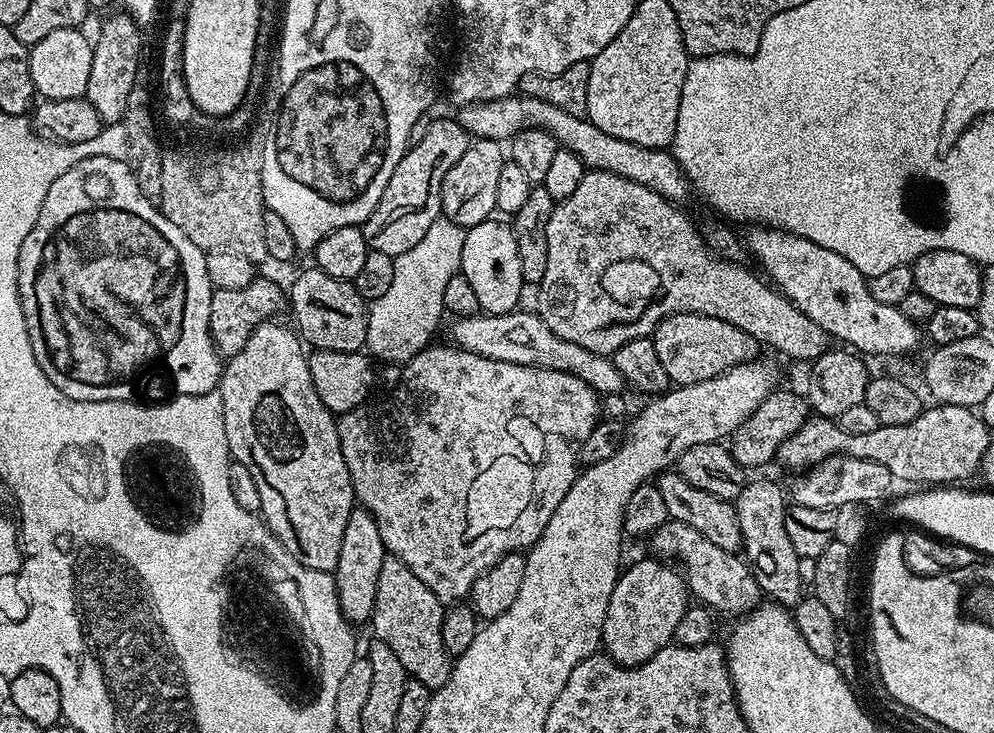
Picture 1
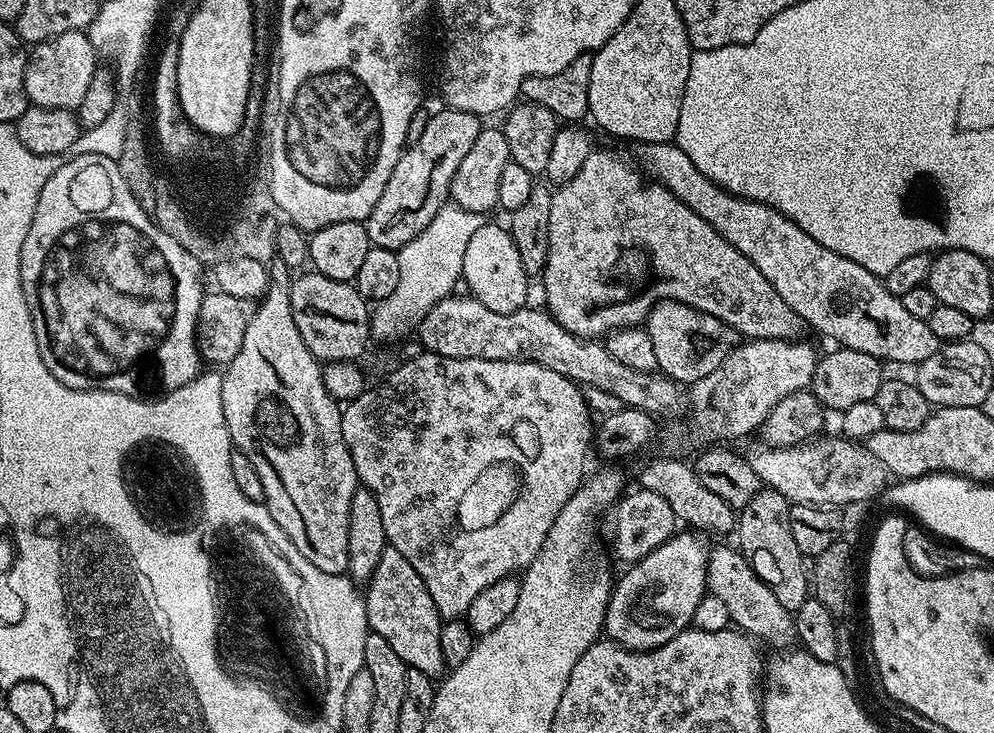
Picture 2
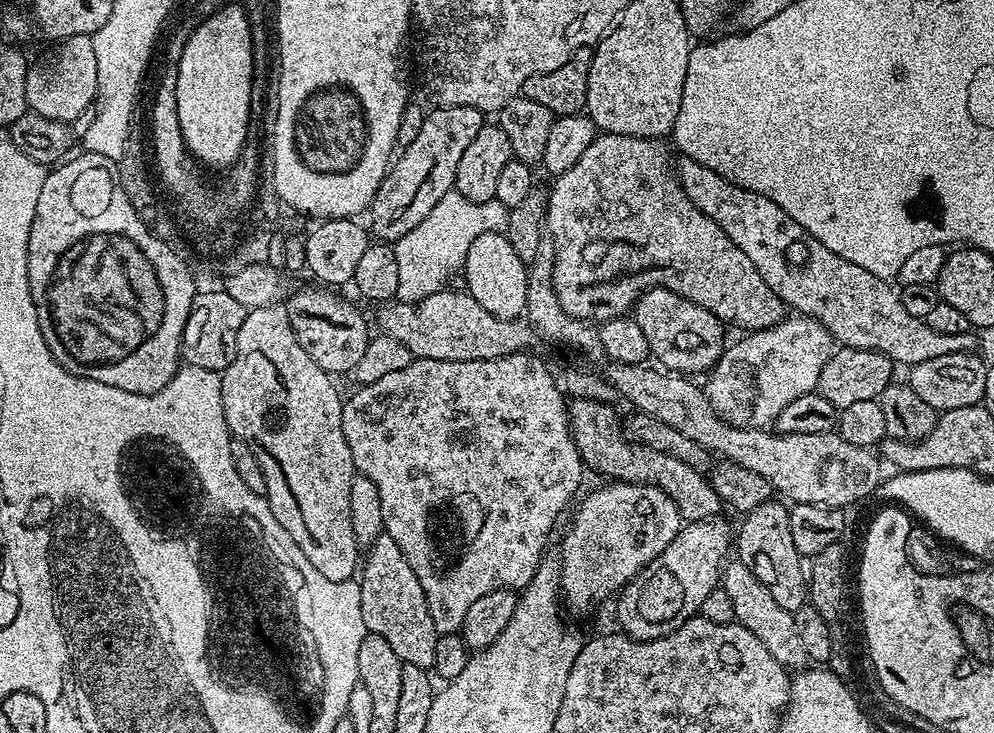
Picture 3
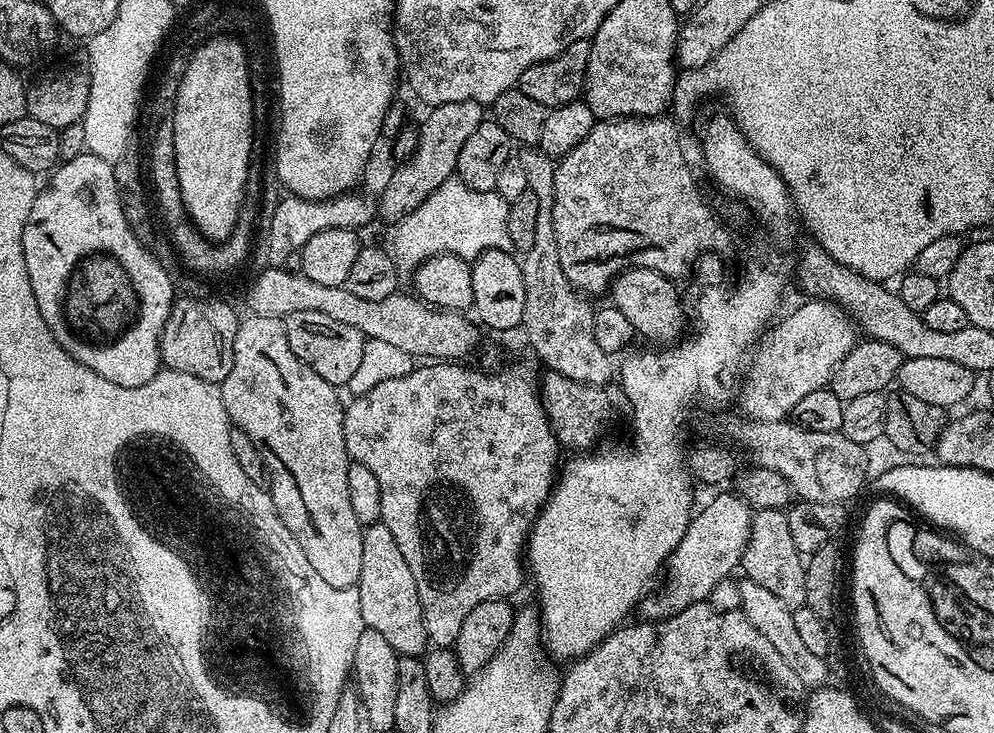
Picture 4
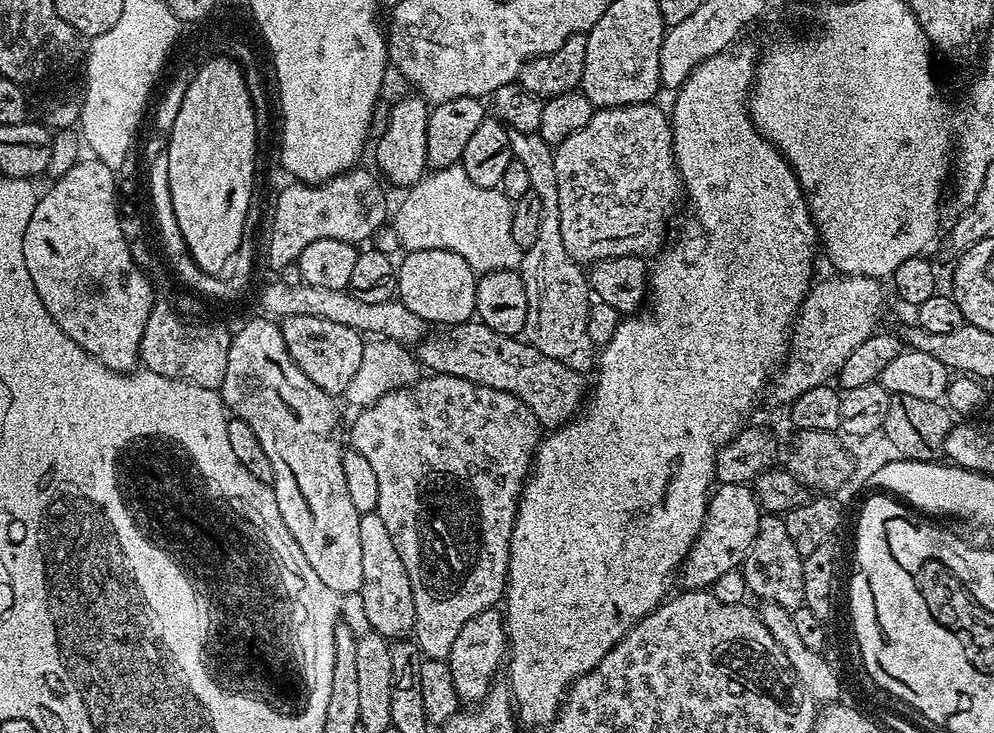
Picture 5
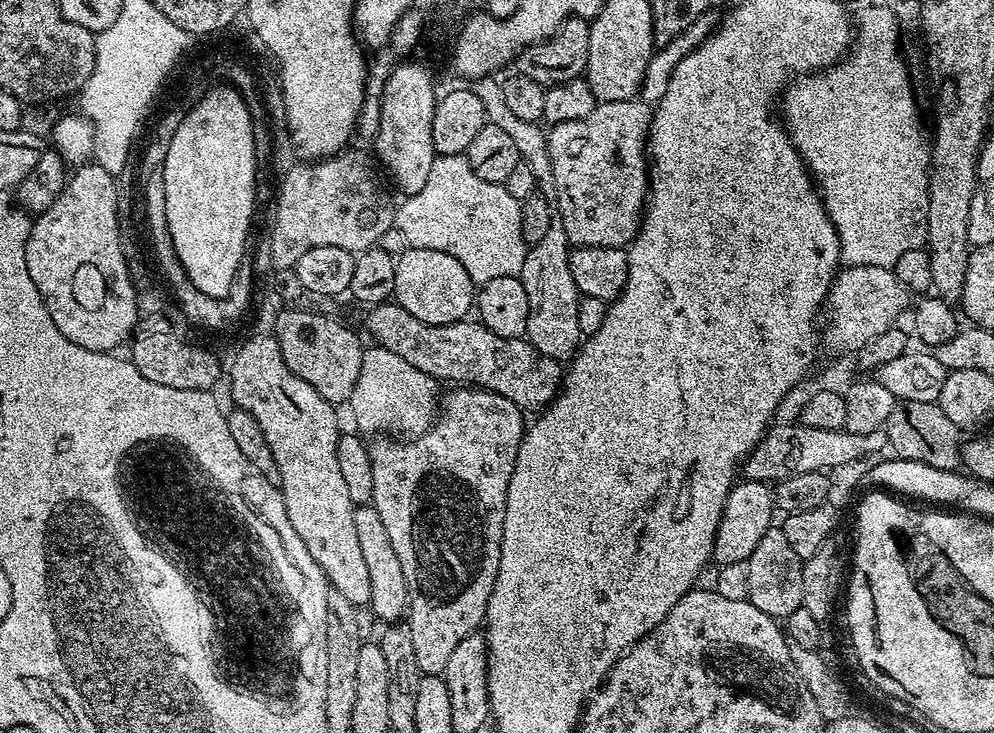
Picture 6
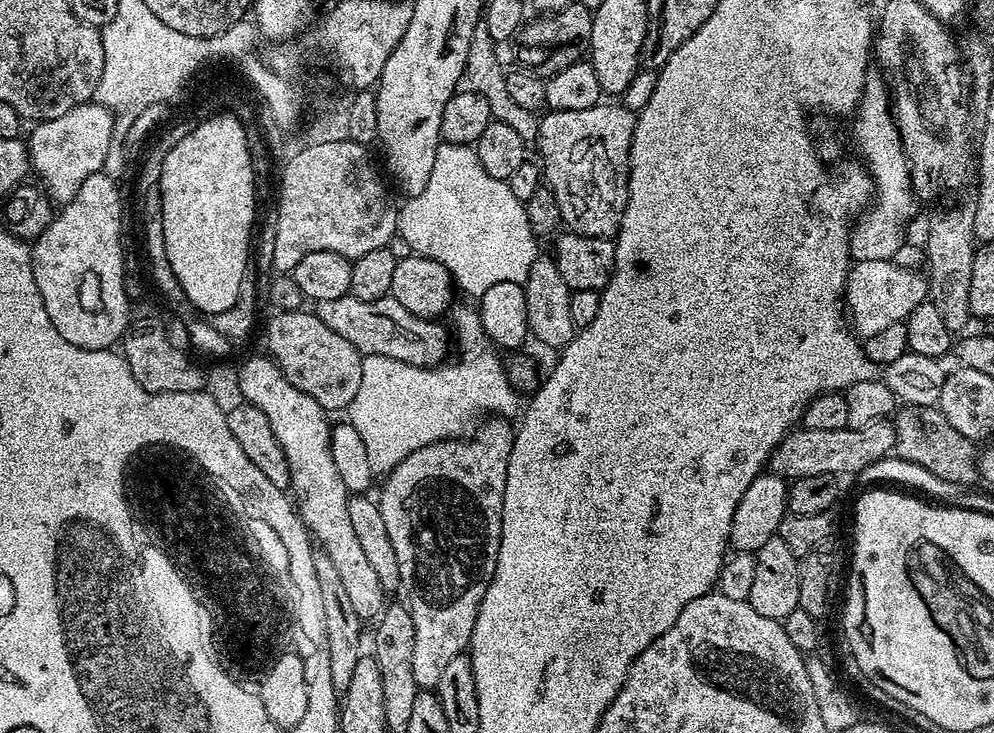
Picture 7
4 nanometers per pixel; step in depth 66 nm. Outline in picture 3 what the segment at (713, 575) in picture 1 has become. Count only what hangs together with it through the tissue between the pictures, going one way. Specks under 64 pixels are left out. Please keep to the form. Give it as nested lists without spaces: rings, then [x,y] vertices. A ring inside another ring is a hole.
[[[738,558],[725,563],[722,573],[722,586],[726,594],[730,594],[730,600],[734,602],[735,623],[744,624],[782,667],[789,670],[800,670],[809,663],[806,650],[802,647],[802,641],[798,638],[798,630],[794,630],[794,618],[791,612],[782,610],[778,602],[774,602],[774,597],[770,595],[770,590],[746,570],[746,566]],[[733,563],[733,564],[732,564]]]

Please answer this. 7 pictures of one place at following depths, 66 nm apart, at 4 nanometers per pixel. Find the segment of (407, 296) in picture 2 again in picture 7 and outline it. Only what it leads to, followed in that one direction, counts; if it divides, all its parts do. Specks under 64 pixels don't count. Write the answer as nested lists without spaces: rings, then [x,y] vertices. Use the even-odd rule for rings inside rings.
[[[441,143],[434,155],[434,166],[431,167],[430,180],[426,185],[426,190],[417,197],[407,197],[399,205],[399,239],[404,239],[409,244],[411,251],[417,256],[424,256],[426,259],[436,260],[441,263],[453,276],[455,285],[459,291],[465,292],[466,295],[472,298],[478,298],[482,294],[486,294],[486,290],[490,290],[490,286],[494,286],[494,282],[518,282],[524,284],[527,276],[530,274],[530,268],[534,264],[538,249],[538,237],[532,233],[530,222],[526,218],[526,210],[524,209],[524,201],[514,198],[514,194],[510,190],[507,180],[499,180],[498,178],[490,178],[490,174],[486,174],[486,170],[482,170],[482,162],[478,162],[478,154],[475,147],[467,144],[446,144]]]

